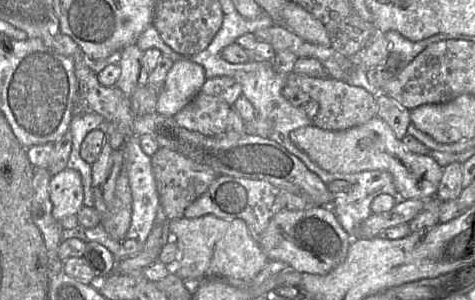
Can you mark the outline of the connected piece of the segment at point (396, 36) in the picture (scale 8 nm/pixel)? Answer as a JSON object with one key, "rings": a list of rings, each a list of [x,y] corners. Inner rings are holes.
{"rings":[[[388,31],[384,34],[389,41],[389,56],[386,64],[391,70],[403,68],[431,43],[450,39],[446,34],[436,34],[419,41],[410,41],[396,31]]]}

